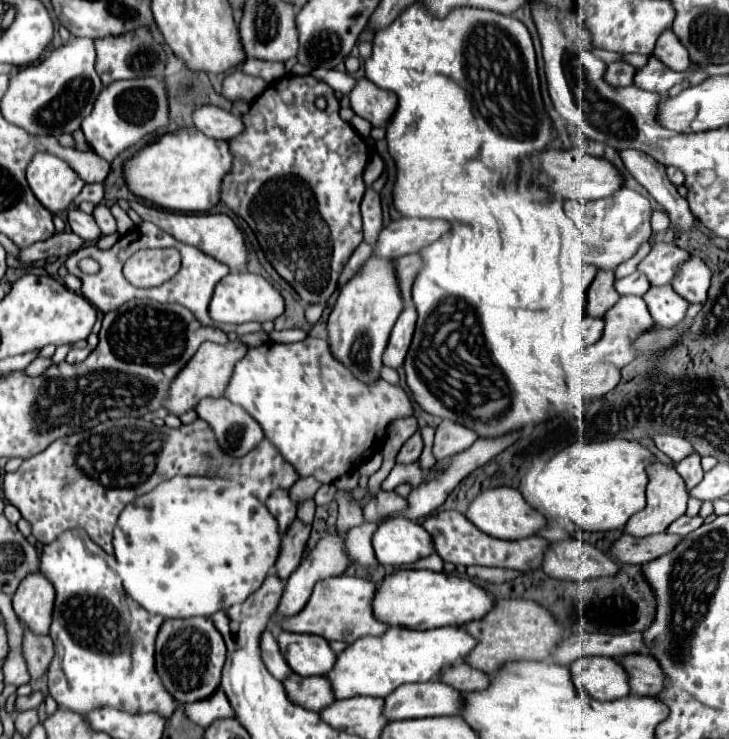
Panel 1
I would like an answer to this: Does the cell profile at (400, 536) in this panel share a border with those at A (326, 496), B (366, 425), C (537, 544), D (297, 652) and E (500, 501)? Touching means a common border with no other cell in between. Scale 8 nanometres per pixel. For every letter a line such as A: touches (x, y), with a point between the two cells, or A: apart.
A: apart
B: apart
C: touches (430, 537)
D: apart
E: apart

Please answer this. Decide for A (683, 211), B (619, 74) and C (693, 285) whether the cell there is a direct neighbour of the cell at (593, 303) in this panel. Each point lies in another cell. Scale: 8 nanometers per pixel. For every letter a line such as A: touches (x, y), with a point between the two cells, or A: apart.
A: apart
B: apart
C: apart

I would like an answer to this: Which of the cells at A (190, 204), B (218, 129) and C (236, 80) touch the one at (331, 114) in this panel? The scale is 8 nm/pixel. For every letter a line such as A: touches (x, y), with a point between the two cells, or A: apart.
A: touches (228, 172)
B: touches (239, 133)
C: touches (259, 95)

